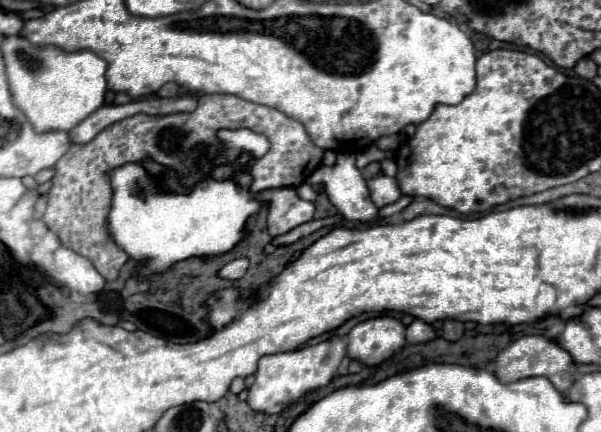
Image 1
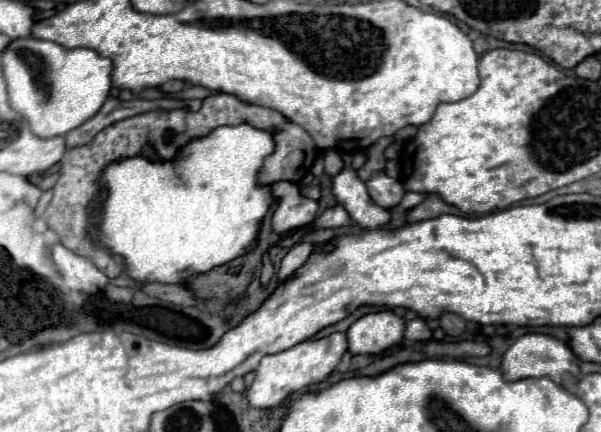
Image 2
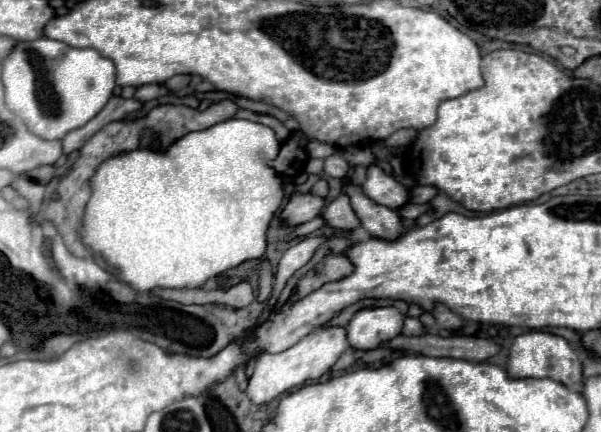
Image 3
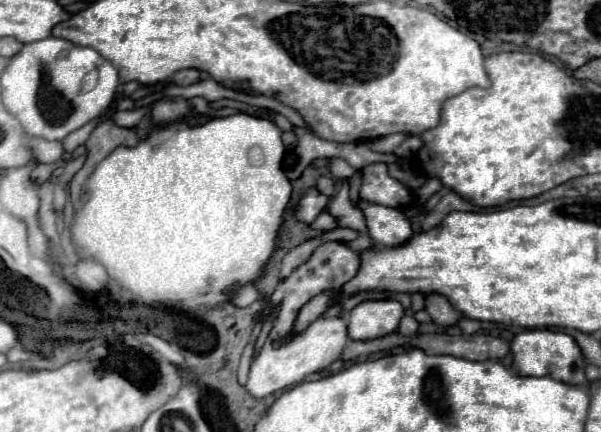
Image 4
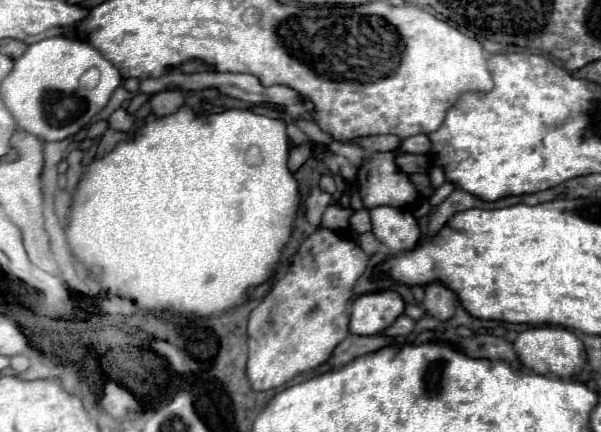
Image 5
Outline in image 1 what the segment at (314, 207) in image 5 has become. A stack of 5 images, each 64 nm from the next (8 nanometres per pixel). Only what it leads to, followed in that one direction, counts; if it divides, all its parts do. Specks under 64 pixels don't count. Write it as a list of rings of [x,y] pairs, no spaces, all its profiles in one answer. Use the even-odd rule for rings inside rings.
[[[294,188],[264,190],[256,196],[268,208],[268,234],[280,236],[314,218],[314,204],[298,198]]]

